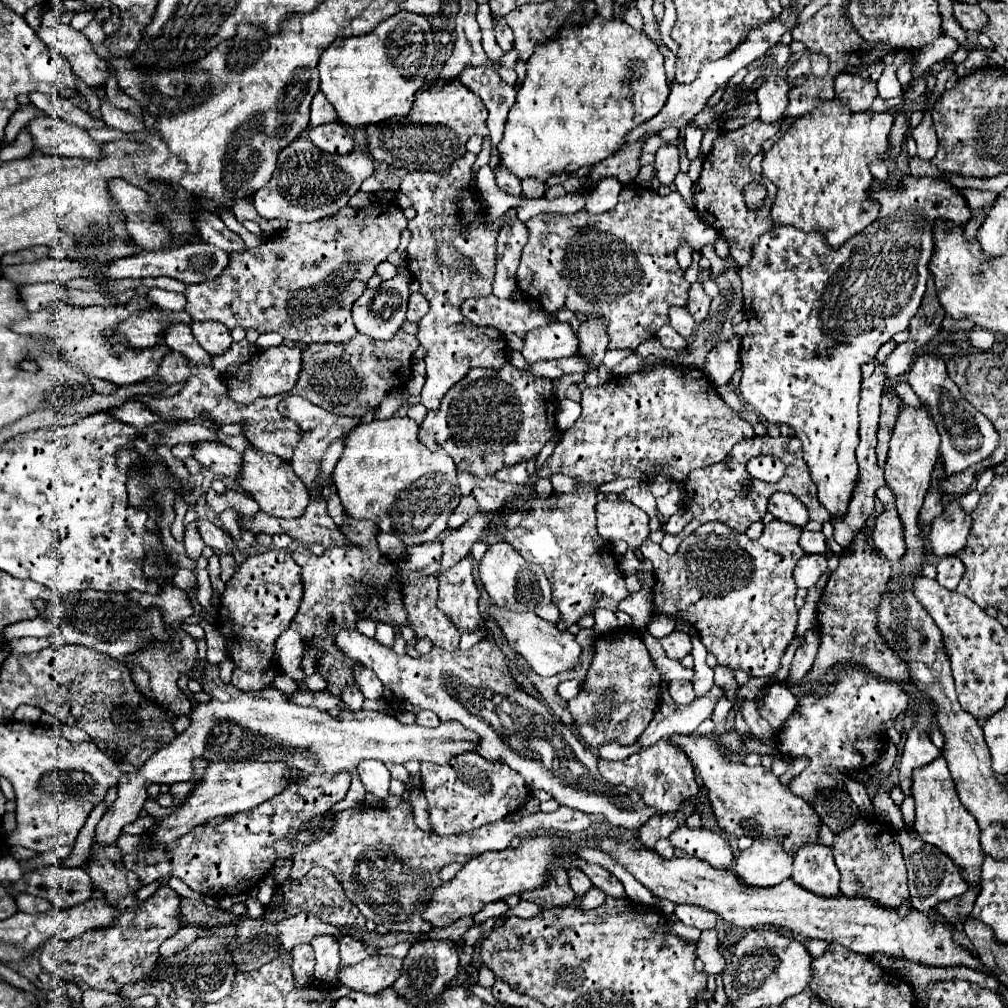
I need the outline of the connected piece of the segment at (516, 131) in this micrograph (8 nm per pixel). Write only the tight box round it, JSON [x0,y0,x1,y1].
[498,15,670,181]

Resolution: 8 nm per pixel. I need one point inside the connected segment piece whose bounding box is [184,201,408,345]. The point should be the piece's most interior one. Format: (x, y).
(300, 282)

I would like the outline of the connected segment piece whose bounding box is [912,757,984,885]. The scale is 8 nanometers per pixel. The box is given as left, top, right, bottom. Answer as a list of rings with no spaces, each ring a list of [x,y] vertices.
[[[936,757],[930,765],[914,769],[912,795],[916,803],[914,829],[918,831],[920,839],[948,853],[954,863],[964,867],[966,881],[970,885],[976,885],[980,881],[980,865],[984,861],[984,853],[980,849],[980,829],[976,825],[974,815],[960,805],[960,797],[956,793],[954,779],[948,771],[948,763],[944,757]]]

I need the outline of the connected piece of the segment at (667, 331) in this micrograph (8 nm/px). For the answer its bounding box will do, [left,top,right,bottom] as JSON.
[656,325,688,351]

